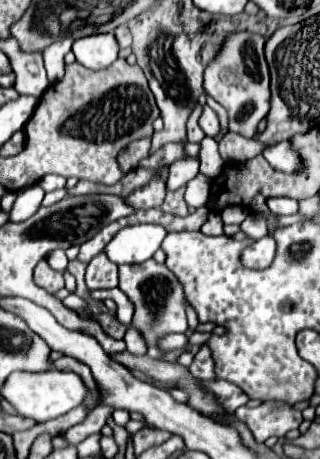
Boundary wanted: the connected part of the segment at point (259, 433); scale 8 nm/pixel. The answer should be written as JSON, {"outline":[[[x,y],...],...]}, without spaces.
{"outline":[[[264,402],[258,408],[242,406],[236,418],[248,426],[256,442],[266,442],[270,436],[284,436],[302,422],[302,414],[286,402]]]}

